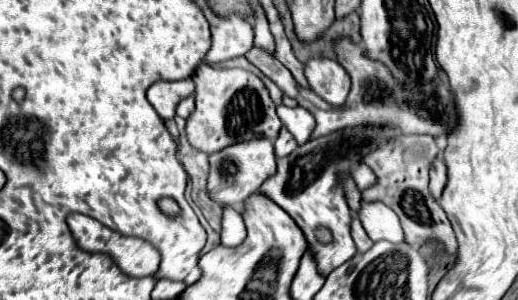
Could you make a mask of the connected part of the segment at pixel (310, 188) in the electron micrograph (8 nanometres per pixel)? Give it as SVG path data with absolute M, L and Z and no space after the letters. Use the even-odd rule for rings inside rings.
M357 125L333 131L319 139L311 139L309 143L297 147L291 155L277 159L277 175L269 177L269 181L261 185L261 193L285 209L303 229L309 249L315 253L317 269L323 277L327 277L333 269L347 263L349 257L355 255L355 243L351 239L351 209L347 205L341 173L349 175L351 169L361 165L371 151L379 149L385 141L399 133L399 129L381 125ZM319 227L331 231L333 239L329 243L321 243L315 237Z

